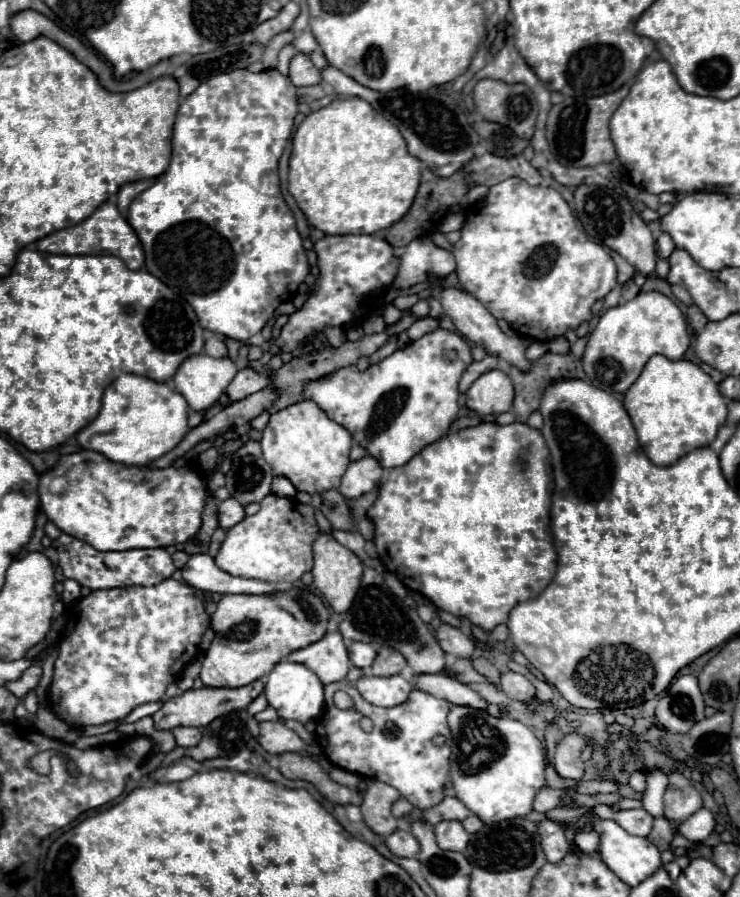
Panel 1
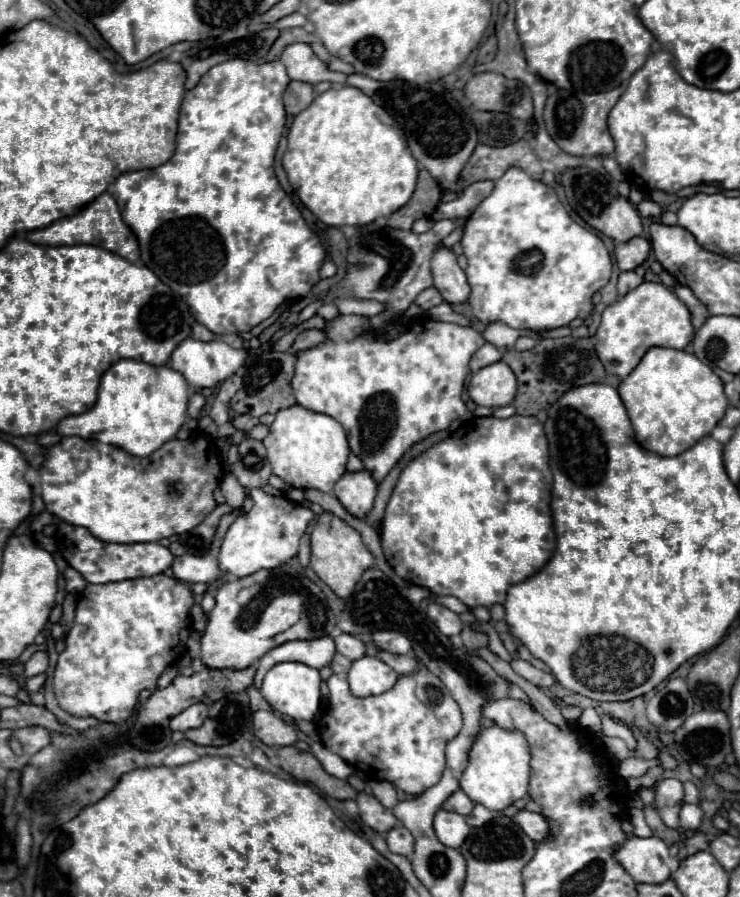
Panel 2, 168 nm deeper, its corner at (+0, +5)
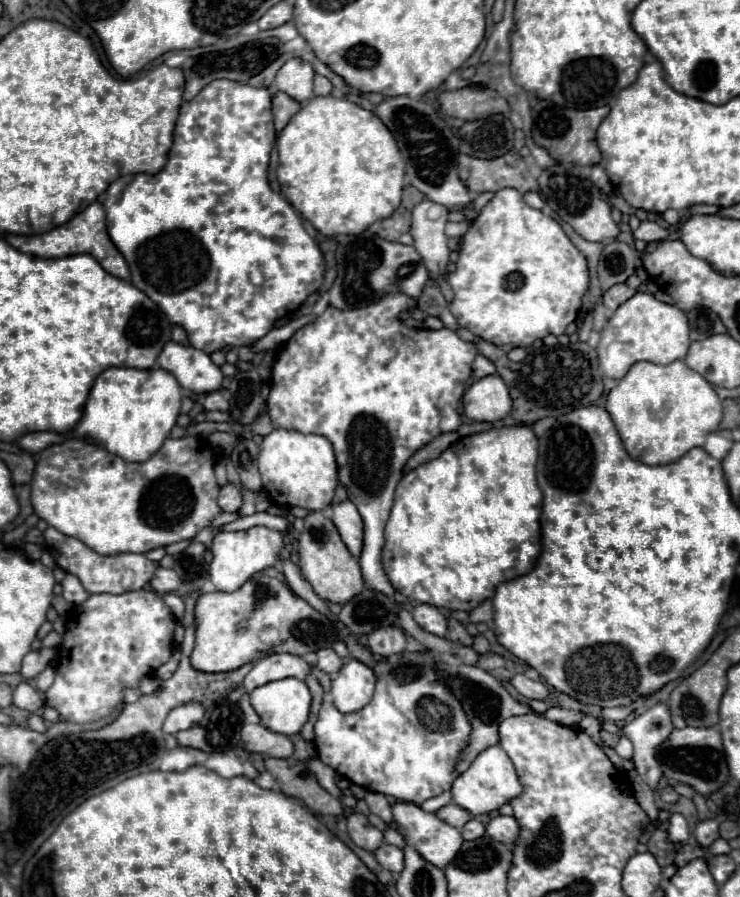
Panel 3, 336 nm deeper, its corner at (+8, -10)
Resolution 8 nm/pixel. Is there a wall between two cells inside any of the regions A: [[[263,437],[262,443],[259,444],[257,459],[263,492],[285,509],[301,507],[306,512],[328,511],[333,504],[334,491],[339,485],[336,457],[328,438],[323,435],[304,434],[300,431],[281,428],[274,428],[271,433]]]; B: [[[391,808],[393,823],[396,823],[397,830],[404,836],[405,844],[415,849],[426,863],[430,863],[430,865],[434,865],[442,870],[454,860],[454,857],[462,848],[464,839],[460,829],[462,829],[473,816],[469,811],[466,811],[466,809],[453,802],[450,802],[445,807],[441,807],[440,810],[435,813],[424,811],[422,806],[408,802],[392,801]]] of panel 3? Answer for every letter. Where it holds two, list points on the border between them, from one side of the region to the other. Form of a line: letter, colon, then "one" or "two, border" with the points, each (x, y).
A: one
B: two, border (434, 813), (447, 822), (459, 830)

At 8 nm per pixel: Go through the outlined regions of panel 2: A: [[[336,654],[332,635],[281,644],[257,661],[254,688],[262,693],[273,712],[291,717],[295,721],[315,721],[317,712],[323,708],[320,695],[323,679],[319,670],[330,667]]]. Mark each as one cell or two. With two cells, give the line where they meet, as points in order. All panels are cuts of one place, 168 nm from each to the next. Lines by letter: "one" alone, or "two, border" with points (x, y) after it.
A: two, border (318, 670), (298, 661), (281, 661), (276, 663), (264, 675), (259, 690)

